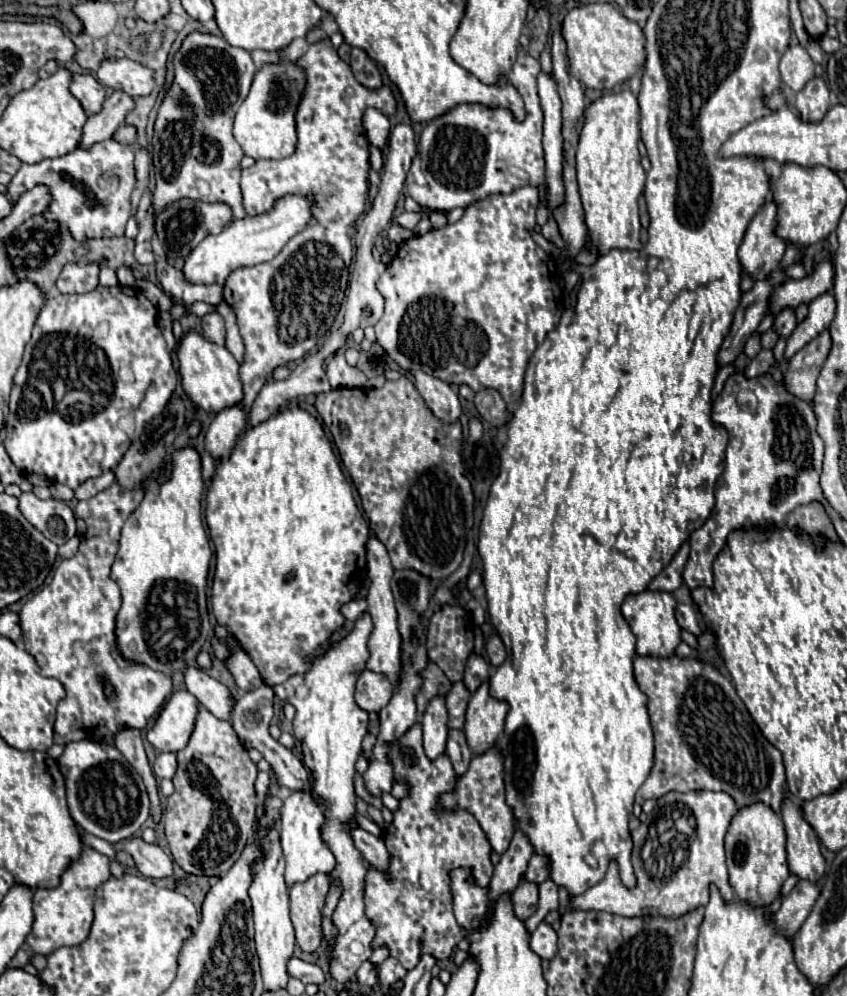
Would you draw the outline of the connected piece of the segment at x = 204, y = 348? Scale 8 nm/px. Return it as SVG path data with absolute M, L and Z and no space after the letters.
M188 333L182 337L178 347L180 359L180 373L182 373L182 387L186 395L204 411L220 413L226 407L234 407L242 401L242 381L240 381L240 365L232 357L232 353L216 343L206 341L198 333Z

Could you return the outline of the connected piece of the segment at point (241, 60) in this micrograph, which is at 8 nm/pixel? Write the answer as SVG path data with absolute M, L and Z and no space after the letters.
M192 33L174 55L174 83L168 89L152 137L152 159L156 169L154 217L180 199L230 205L236 219L244 217L240 203L240 161L244 149L232 135L234 115L248 97L256 75L250 53L228 45L222 37Z

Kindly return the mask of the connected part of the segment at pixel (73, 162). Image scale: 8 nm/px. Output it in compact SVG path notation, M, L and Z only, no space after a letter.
M108 139L108 141L94 143L90 149L78 147L76 151L72 151L68 155L62 155L58 159L44 159L44 161L34 163L34 165L22 163L20 171L8 183L8 195L16 203L22 193L34 189L36 185L46 185L50 189L50 203L48 203L48 207L44 211L44 217L48 221L56 221L56 223L64 225L76 241L122 237L124 235L124 227L126 227L126 223L128 223L128 219L132 215L130 213L132 211L130 197L132 197L132 191L136 187L134 153L132 153L130 147L124 147L124 145Z

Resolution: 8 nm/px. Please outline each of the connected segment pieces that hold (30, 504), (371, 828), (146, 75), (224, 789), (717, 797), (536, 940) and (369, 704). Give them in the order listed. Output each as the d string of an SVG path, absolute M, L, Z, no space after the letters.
M34 493L20 495L22 515L52 543L64 545L76 535L76 519L72 509L58 499L38 499Z
M355 813L354 817L359 825L359 827L363 828L364 830L368 831L369 833L372 833L373 835L376 835L378 837L381 837L382 831L381 829L370 819Z
M132 59L104 61L98 69L98 81L112 89L122 89L132 97L146 97L154 91L154 71Z
M200 707L194 733L190 743L178 753L178 771L172 779L176 791L168 797L166 815L164 815L164 831L172 851L174 861L190 875L206 875L206 877L222 877L242 855L242 849L252 835L256 823L256 791L254 781L258 775L256 763L248 757L248 751L240 743L228 721L216 719L210 711Z
M672 791L662 799L664 801L670 799L670 803L684 803L692 811L692 817L696 821L696 829L694 829L696 833L688 843L686 861L676 871L668 871L666 875L658 875L658 873L654 875L652 871L644 869L640 853L642 853L644 841L648 837L648 821L646 821L636 831L632 831L632 839L634 839L632 865L634 865L634 873L638 877L636 889L628 891L620 883L616 867L610 867L604 881L600 881L596 887L588 889L584 895L570 901L570 905L574 909L582 909L582 911L594 909L594 911L606 911L606 913L614 913L614 915L622 915L622 917L658 915L664 919L678 919L678 917L694 911L696 907L708 905L710 883L714 883L718 887L718 891L726 903L736 899L736 893L728 883L728 869L726 869L726 855L724 855L724 837L728 833L728 827L730 827L734 815L738 813L738 807L732 801L732 797L724 795L722 791L720 793L714 793L714 791L676 793L676 791Z
M540 923L530 935L530 947L542 959L552 959L556 955L556 931L548 923Z
M374 671L360 673L356 681L356 705L364 711L382 711L392 697L392 685L384 675L378 675Z

